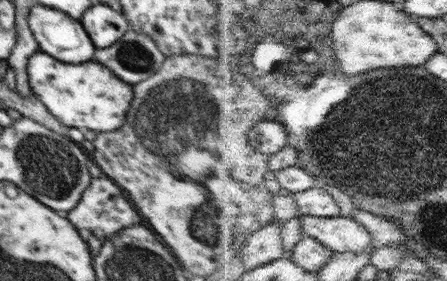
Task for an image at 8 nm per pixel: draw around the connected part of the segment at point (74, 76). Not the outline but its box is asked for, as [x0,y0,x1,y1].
[27,51,132,133]

